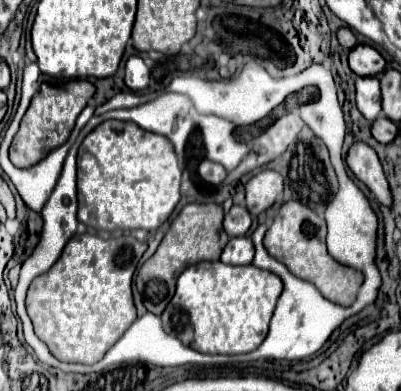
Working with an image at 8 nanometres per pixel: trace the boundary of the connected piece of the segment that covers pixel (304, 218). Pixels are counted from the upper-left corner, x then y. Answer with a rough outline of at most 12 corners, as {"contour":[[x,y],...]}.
{"contour":[[291,200],[265,248],[327,300],[351,306],[359,270],[325,248],[325,220]]}

